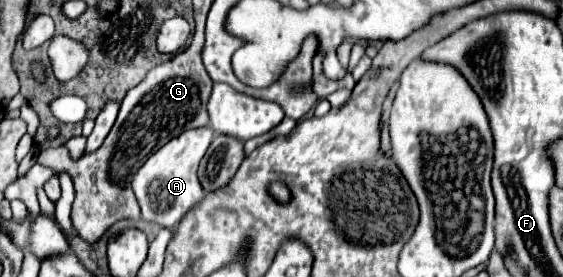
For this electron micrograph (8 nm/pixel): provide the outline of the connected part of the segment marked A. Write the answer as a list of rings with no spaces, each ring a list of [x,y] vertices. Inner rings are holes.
[[[210,128],[202,130],[186,130],[180,136],[172,138],[168,144],[164,144],[158,152],[154,152],[134,174],[132,188],[138,198],[142,220],[154,222],[162,228],[176,228],[178,222],[184,218],[186,212],[196,208],[200,200],[204,198],[204,190],[198,182],[198,162],[206,154],[210,142],[212,142]]]

